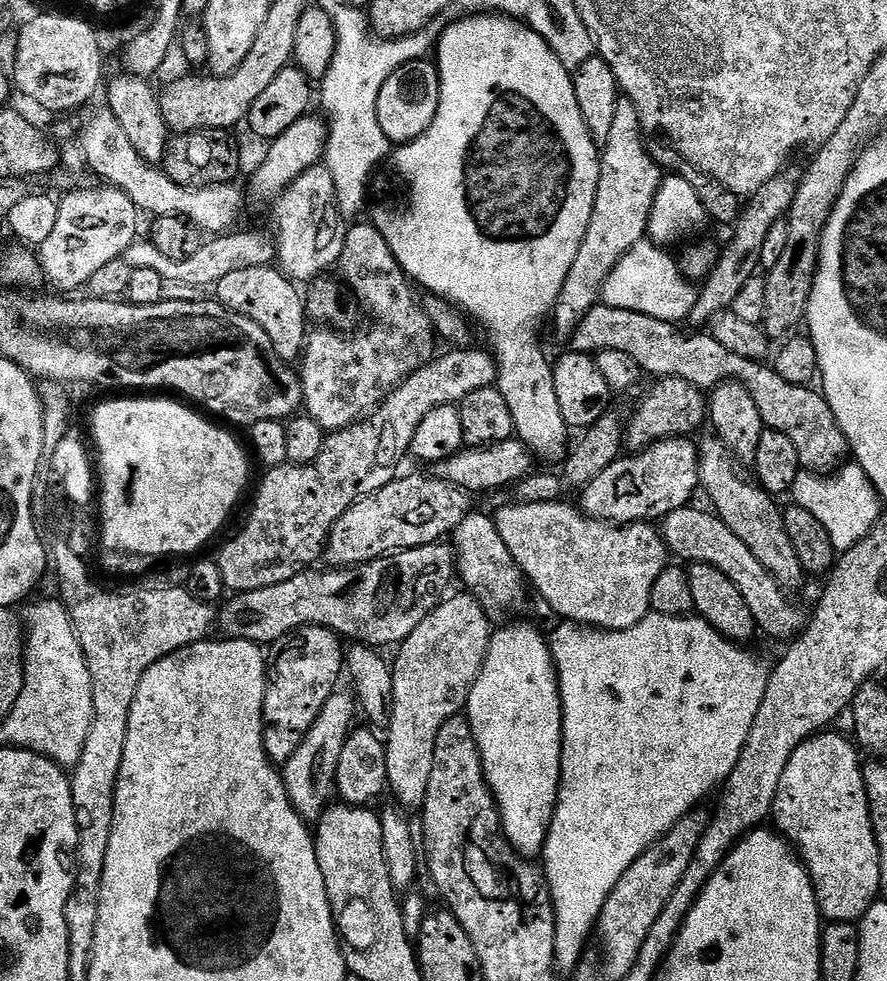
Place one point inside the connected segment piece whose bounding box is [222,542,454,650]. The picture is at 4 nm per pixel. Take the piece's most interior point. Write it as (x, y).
(382, 602)

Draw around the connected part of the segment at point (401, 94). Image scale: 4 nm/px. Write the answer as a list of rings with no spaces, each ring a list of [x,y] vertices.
[[[428,58],[406,62],[386,78],[375,101],[378,122],[393,145],[403,146],[409,140],[417,140],[436,117],[440,101],[440,70]]]

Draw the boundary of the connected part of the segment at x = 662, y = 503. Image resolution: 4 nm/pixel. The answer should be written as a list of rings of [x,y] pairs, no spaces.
[[[688,438],[658,440],[649,444],[637,456],[625,455],[615,460],[602,474],[584,485],[579,507],[590,520],[613,526],[641,522],[660,522],[674,510],[689,507],[692,495],[700,488],[700,454]]]

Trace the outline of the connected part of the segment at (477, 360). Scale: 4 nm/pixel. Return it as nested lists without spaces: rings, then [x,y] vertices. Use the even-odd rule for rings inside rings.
[[[473,348],[469,353],[455,353],[424,364],[378,407],[384,412],[384,432],[388,432],[388,440],[392,440],[388,448],[396,448],[396,452],[403,452],[408,456],[411,453],[418,426],[422,424],[423,418],[426,418],[430,411],[442,405],[459,405],[467,394],[491,387],[497,378],[498,369],[495,357],[480,351],[480,348]]]

